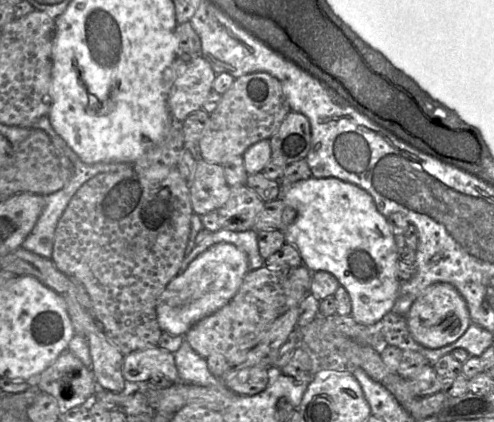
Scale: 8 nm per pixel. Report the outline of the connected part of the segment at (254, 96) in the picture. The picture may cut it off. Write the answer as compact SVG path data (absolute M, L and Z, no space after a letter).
M254 72L236 78L232 86L221 95L217 108L209 114L209 123L198 142L202 160L223 165L236 156L242 156L252 145L269 140L279 129L281 123L291 112L280 81L267 72Z

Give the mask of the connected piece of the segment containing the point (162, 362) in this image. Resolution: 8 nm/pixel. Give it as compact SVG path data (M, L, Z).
M155 346L124 355L123 376L128 385L146 384L153 375L164 375L173 384L180 380L173 353Z

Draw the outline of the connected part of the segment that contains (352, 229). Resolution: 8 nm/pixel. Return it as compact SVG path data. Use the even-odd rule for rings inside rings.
M311 177L283 189L278 198L296 212L294 221L283 233L285 242L299 252L303 265L313 273L328 272L338 280L350 296L351 316L356 322L363 325L379 322L393 309L398 298L401 281L397 275L397 263L400 255L393 231L387 219L378 212L372 197L362 188L337 178Z

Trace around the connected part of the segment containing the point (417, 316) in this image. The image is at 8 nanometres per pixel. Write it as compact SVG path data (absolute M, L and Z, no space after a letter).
M437 283L428 287L412 304L406 320L412 338L428 349L438 349L454 343L472 323L465 300L448 283Z

